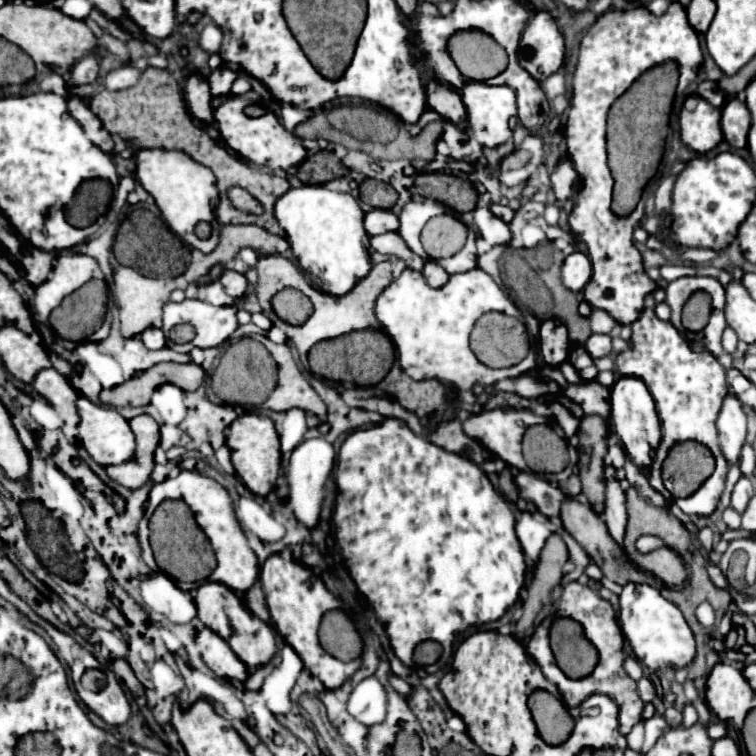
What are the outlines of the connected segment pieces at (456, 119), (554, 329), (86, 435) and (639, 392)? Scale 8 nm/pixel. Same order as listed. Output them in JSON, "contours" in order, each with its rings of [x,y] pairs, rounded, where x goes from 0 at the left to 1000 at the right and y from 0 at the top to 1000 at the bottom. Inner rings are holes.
{"contours":[[[[578,106],[565,108],[565,138],[570,146],[581,148],[589,159],[602,164],[607,172],[618,172],[618,151],[612,143],[612,132],[604,119],[597,114],[586,114]]],[[[721,423],[716,429],[716,447],[713,447],[713,460],[724,481],[739,484],[753,474],[753,447],[750,447],[750,434],[737,426],[737,423]]],[[[107,524],[102,529],[102,542],[104,542],[104,550],[107,550],[104,579],[112,590],[112,595],[120,601],[120,606],[128,614],[147,616],[147,614],[163,614],[163,611],[173,608],[173,603],[179,601],[179,577],[171,566],[171,558],[157,545],[152,545],[149,540],[142,540],[142,537],[123,534],[112,524]]],[[[819,500],[808,513],[808,558],[811,569],[819,577],[819,587],[829,598],[829,603],[837,608],[843,619],[858,619],[866,603],[866,595],[874,585],[872,571],[872,553],[866,545],[866,532],[845,500]]]]}

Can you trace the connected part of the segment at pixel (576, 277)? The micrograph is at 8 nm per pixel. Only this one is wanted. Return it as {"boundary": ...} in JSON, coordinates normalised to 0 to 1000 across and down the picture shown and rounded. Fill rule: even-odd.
{"boundary":[[[758,333],[747,341],[742,365],[745,365],[745,376],[753,384],[758,384],[758,386],[771,384],[774,376],[779,373],[779,368],[782,368],[782,362],[784,362],[782,344],[771,333]]]}

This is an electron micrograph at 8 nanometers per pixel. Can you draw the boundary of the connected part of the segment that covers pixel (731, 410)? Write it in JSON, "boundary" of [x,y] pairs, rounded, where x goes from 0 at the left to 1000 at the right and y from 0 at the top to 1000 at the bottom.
{"boundary":[[[962,521],[948,553],[948,569],[951,569],[951,587],[964,608],[964,614],[978,611],[980,590],[985,587],[985,574],[988,574],[988,556],[980,532],[970,524]]]}

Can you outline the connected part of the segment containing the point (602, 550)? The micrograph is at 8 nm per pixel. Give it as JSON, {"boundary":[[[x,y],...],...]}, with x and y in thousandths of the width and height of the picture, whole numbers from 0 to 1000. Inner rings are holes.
{"boundary":[[[750,659],[750,661],[745,664],[745,669],[742,669],[742,688],[745,688],[747,701],[776,728],[776,733],[779,733],[782,741],[795,751],[795,757],[800,759],[800,765],[806,765],[806,767],[811,767],[811,770],[816,770],[816,772],[821,772],[821,775],[829,772],[829,770],[853,770],[853,767],[848,767],[848,754],[843,754],[843,751],[837,751],[837,749],[832,749],[832,746],[819,749],[819,746],[813,743],[813,733],[824,730],[824,725],[808,712],[808,706],[803,704],[800,690],[798,690],[798,685],[790,683],[782,672],[774,672],[771,667],[766,667],[766,664],[758,661],[758,659]]]}

